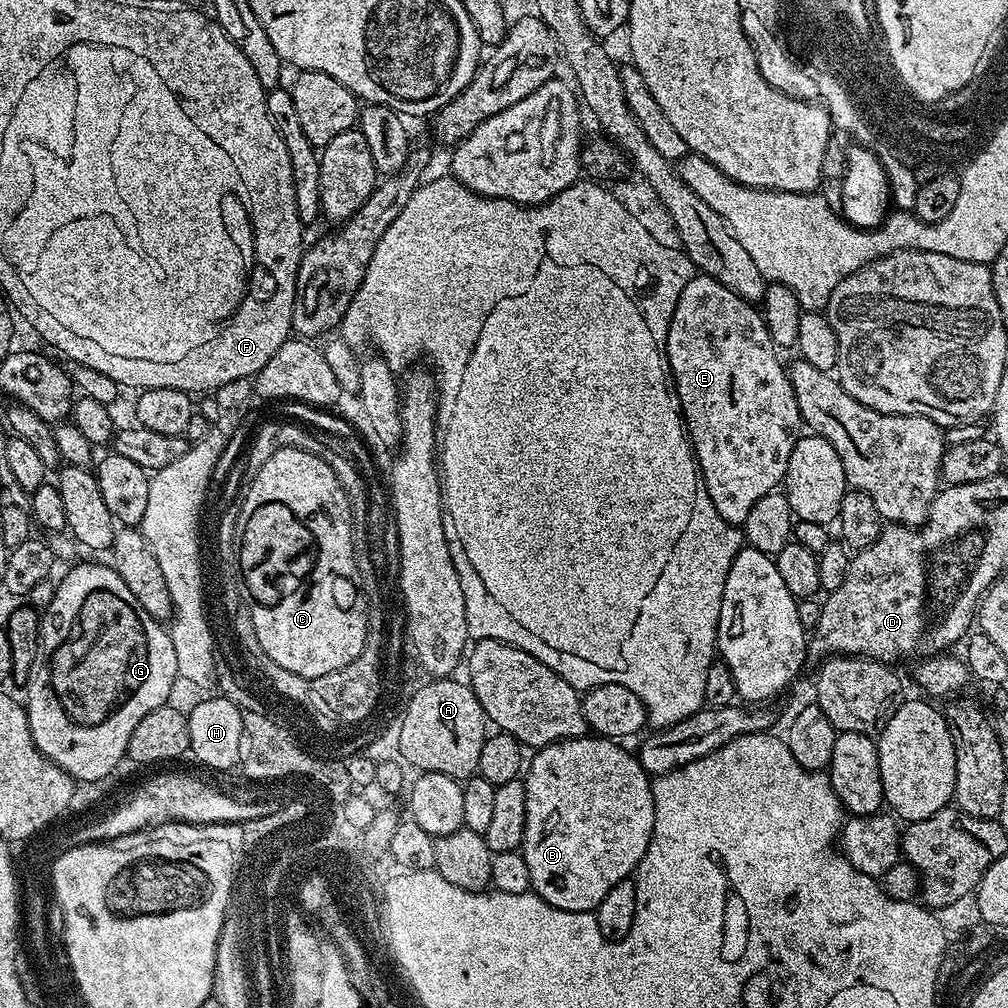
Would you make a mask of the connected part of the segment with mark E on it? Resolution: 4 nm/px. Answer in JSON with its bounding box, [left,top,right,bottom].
[666,274,802,526]

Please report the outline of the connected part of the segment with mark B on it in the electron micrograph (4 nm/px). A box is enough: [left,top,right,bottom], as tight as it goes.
[522,734,654,912]

